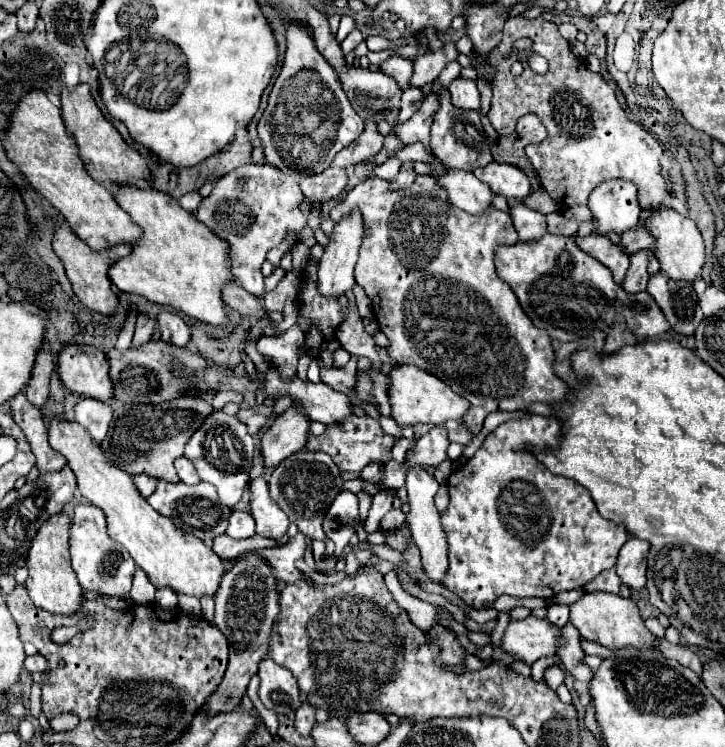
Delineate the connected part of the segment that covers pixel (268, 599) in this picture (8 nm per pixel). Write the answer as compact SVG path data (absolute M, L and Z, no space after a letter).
M245 551L235 559L235 567L231 567L215 595L215 617L213 623L223 631L229 641L229 667L225 677L217 689L207 699L207 709L211 715L219 711L231 711L235 703L245 695L249 679L257 673L259 661L269 651L271 627L275 625L275 617L279 615L279 589L277 589L275 573L269 563L259 559L257 551Z

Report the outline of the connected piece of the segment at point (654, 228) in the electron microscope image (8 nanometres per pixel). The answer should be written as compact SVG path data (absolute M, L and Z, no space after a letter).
M667 207L661 211L653 211L647 217L645 225L651 231L651 235L657 239L655 257L659 259L661 271L665 271L667 277L675 281L685 281L685 283L693 283L695 279L701 277L703 265L705 265L705 245L703 245L697 225L689 217Z

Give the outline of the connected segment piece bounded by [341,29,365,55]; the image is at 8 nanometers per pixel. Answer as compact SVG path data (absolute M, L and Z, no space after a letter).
M352 30L341 43L341 49L344 55L354 50L354 48L364 40L365 39L360 30Z

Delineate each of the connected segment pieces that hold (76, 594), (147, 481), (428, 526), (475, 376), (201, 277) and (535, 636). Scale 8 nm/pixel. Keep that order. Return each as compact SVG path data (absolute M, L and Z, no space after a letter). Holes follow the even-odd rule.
M63 513L51 515L41 529L37 531L29 555L27 555L27 567L29 567L29 577L25 581L25 587L33 599L33 603L49 613L57 615L75 615L85 597L83 597L83 587L79 587L79 581L75 579L75 571L71 571L71 557L69 557L69 527L71 519Z
M133 475L133 483L135 483L135 487L139 489L139 493L143 497L149 497L153 493L153 489L155 489L157 479L153 479L149 475Z
M413 465L407 469L407 479L405 479L405 489L407 489L407 497L409 497L407 525L409 525L409 531L421 551L421 559L423 559L427 577L437 583L443 581L443 575L447 571L447 541L445 541L445 533L439 523L439 513L433 505L433 497L439 487L440 484L435 481L435 477L431 477L421 465Z
M417 175L413 185L403 189L403 191L391 191L389 189L389 183L383 181L383 179L371 179L371 183L359 183L355 185L347 199L343 203L339 203L337 207L331 209L331 219L337 223L339 219L351 215L351 211L359 211L363 215L363 243L361 243L361 251L359 251L359 259L357 259L357 265L355 265L355 281L357 285L361 285L367 293L367 297L373 301L375 309L373 315L377 317L377 323L379 323L379 329L387 335L389 339L389 347L387 347L387 353L393 361L397 363L411 363L423 371L429 371L433 375L437 375L439 379L443 379L455 393L463 395L469 403L471 403L471 409L467 411L467 415L463 417L463 421L469 425L469 429L477 435L481 431L481 425L483 425L483 419L493 413L493 411L519 411L519 409L525 409L533 403L549 403L549 405L557 405L561 403L565 397L567 397L567 383L555 373L555 351L551 347L551 339L549 335L543 331L543 329L537 329L529 319L527 315L523 313L523 309L519 307L517 299L515 299L515 293L511 291L511 287L507 287L507 283L503 283L497 273L495 273L495 251L499 245L515 245L519 239L515 235L515 229L513 229L513 223L511 223L511 215L509 213L503 213L503 211L497 211L497 209L488 209L481 215L469 215L465 211L459 211L455 209L449 199L447 199L447 191L443 191L437 183L437 179L433 179L431 175ZM425 281L437 281L441 285L421 285Z
M127 185L115 191L115 199L143 229L143 239L133 245L133 253L119 259L109 271L115 287L121 293L141 295L151 303L181 311L211 327L227 327L229 313L221 299L221 289L235 281L227 241L185 211L171 195L157 189Z
M533 615L521 621L511 621L503 635L501 647L517 661L531 665L541 657L557 653L561 647L561 627Z

